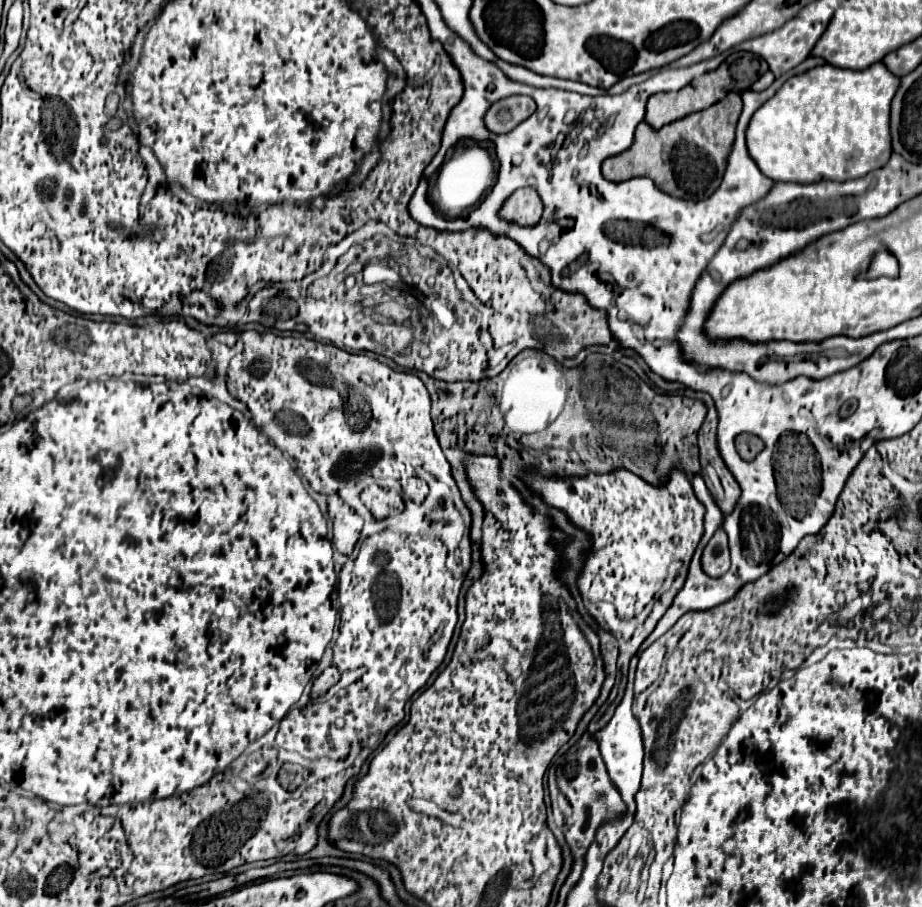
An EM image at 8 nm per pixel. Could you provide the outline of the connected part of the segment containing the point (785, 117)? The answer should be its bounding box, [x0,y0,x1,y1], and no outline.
[747,62,897,184]

